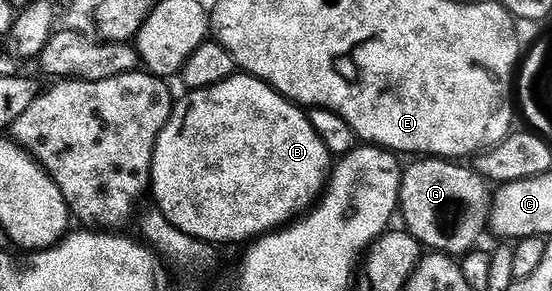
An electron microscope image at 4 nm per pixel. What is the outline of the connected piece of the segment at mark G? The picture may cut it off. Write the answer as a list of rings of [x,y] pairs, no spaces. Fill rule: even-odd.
[[[428,157],[413,163],[416,164],[404,172],[404,184],[400,190],[399,210],[402,219],[404,215],[403,226],[433,252],[453,257],[467,255],[490,227],[493,192],[488,180],[471,166],[456,161]]]

